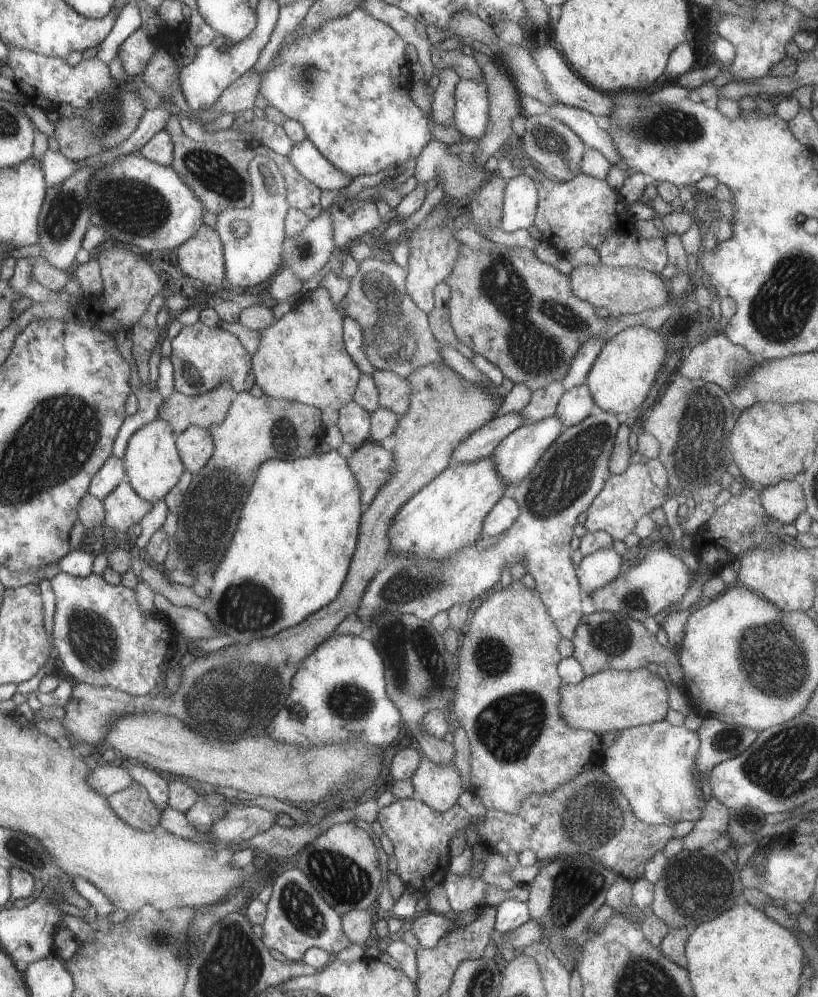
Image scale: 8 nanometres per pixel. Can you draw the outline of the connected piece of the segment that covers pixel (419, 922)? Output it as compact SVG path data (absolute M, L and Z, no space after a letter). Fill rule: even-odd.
M427 911L416 915L411 931L418 939L419 947L433 949L454 926L453 918L444 918L444 915Z

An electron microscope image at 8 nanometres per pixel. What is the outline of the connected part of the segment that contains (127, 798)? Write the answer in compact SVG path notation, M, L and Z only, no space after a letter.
M134 782L127 789L107 796L107 799L117 815L133 829L148 832L160 822L161 810L150 800L141 784Z

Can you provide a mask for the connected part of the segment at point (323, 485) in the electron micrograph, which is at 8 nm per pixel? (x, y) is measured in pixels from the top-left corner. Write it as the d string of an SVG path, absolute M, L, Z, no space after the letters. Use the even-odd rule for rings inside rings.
M336 450L321 455L300 457L293 461L268 459L266 463L262 463L255 476L251 494L248 495L247 503L244 504L244 510L242 510L242 516L240 516L240 528L236 528L236 534L232 538L232 544L230 544L228 552L226 552L224 560L220 562L220 568L216 568L214 576L212 576L214 580L211 580L210 584L208 584L210 595L205 600L207 608L204 613L214 623L218 635L231 636L238 643L247 645L253 640L278 635L279 632L286 631L287 628L295 627L297 624L302 623L304 619L319 611L320 608L326 607L327 604L336 599L343 588L348 572L350 572L350 566L358 548L364 507L361 500L360 484L357 483L357 478L354 478L352 468L349 467L349 464L346 464L346 460Z

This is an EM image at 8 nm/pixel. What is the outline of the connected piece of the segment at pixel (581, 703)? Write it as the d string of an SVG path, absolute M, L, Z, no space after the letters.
M647 668L635 671L608 669L584 677L578 684L562 684L559 692L559 712L575 729L592 731L598 736L627 728L658 723L669 709L666 683Z

